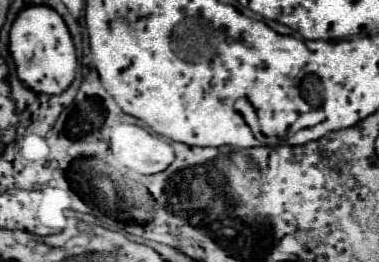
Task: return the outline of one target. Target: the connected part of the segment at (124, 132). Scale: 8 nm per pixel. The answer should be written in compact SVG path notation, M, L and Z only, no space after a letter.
M121 123L111 129L109 149L121 165L143 175L161 173L175 159L173 147L165 139L129 123Z

